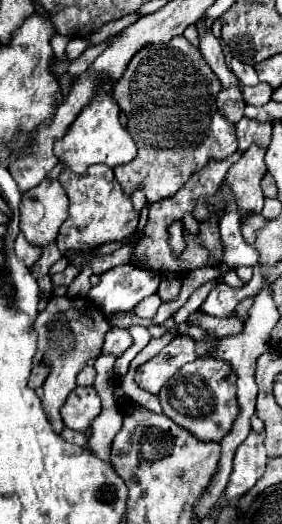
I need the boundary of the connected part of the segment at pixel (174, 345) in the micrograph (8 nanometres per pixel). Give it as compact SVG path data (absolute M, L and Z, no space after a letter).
M189 335L175 337L159 355L137 367L135 383L157 395L173 373L191 361L195 361L195 341Z

